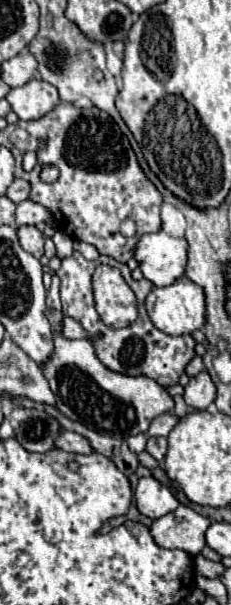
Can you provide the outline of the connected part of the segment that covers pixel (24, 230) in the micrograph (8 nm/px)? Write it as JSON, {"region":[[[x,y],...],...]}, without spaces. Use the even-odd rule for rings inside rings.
{"region":[[[21,226],[17,228],[17,236],[19,236],[19,244],[25,252],[33,254],[35,258],[43,256],[43,234],[35,228],[35,226]]]}

